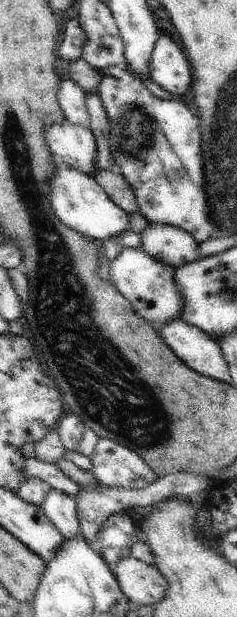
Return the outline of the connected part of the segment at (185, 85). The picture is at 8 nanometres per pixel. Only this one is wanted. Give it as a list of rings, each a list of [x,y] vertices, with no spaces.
[[[162,36],[156,46],[152,78],[165,90],[177,96],[187,94],[195,82],[193,66],[187,60],[187,54],[169,36]]]

